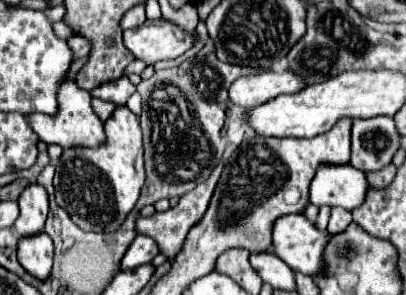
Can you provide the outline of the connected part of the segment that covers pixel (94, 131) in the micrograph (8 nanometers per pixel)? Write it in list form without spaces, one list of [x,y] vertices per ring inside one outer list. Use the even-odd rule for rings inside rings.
[[[66,78],[58,86],[58,106],[60,110],[54,116],[48,114],[28,114],[26,120],[32,126],[32,130],[38,134],[38,138],[46,144],[60,144],[62,148],[70,146],[98,146],[104,142],[104,128],[102,120],[96,116],[96,112],[90,106],[90,92],[80,90],[74,80]]]

